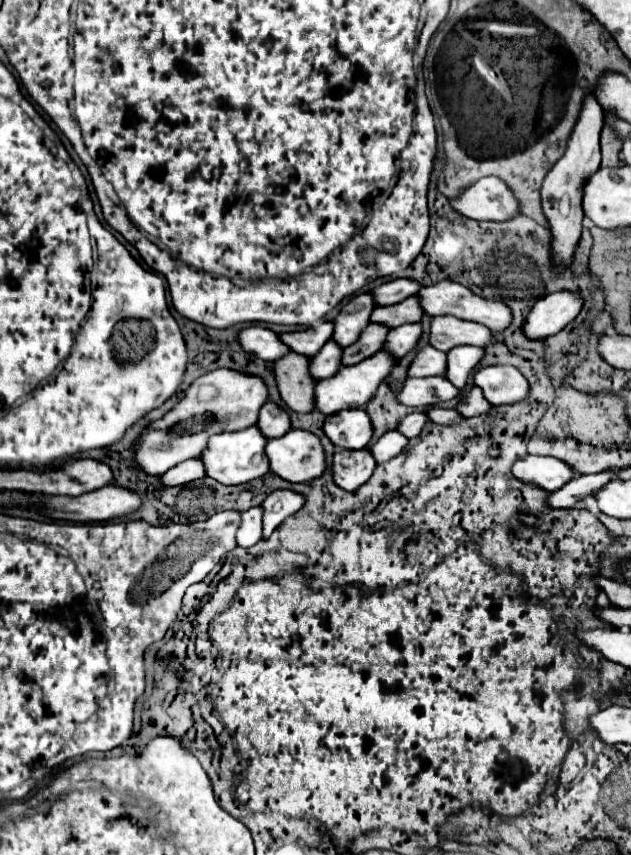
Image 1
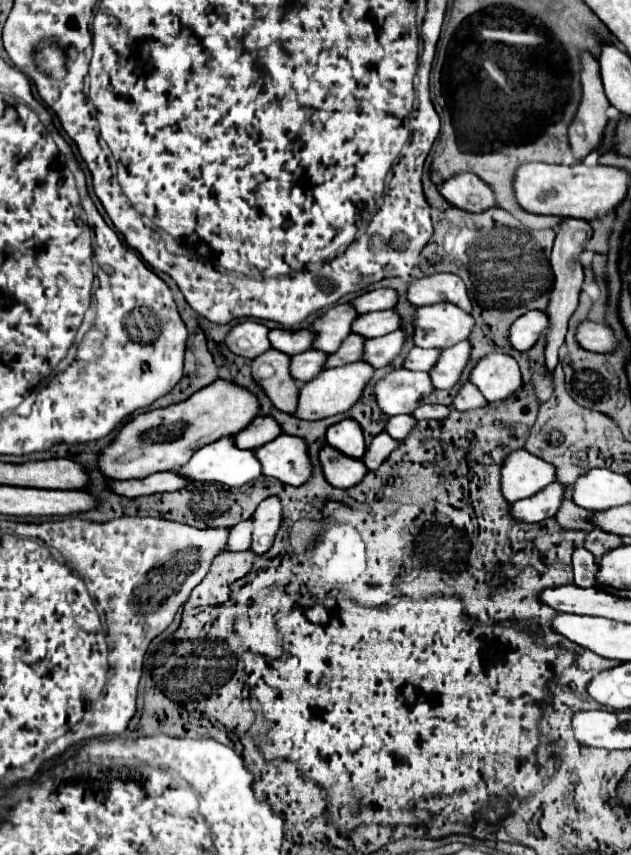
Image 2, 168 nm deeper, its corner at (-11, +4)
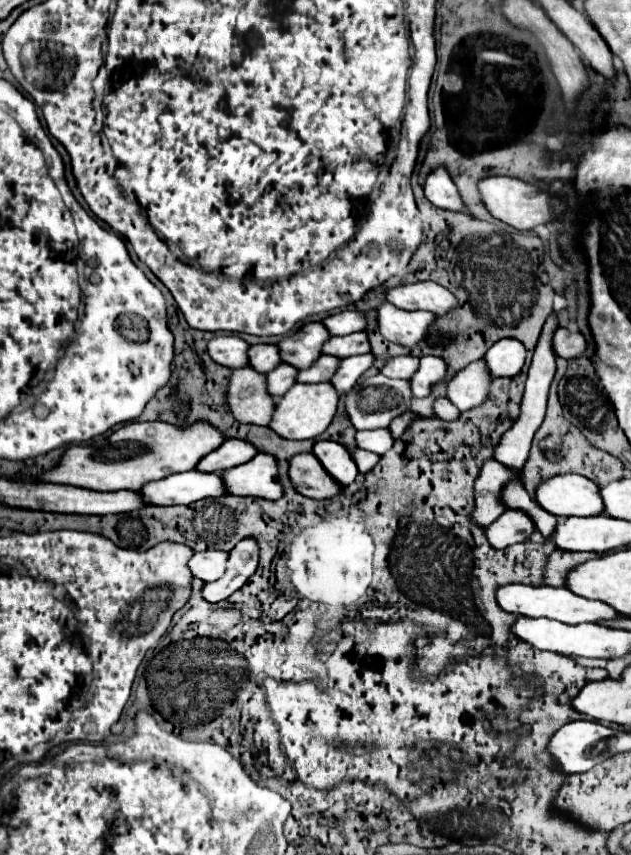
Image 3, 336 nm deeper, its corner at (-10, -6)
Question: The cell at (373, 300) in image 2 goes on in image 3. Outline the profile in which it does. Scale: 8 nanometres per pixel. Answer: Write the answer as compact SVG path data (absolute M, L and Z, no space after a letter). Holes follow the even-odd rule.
M341 311L323 319L323 325L331 331L331 335L349 335L355 331L363 331L367 327L367 313L361 311Z

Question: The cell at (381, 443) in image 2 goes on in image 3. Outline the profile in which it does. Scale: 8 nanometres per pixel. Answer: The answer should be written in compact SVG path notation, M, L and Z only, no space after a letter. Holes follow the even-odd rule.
M355 449L353 451L353 459L355 459L355 465L359 469L359 473L369 473L381 459L381 455L375 455L371 451L363 451L363 449Z

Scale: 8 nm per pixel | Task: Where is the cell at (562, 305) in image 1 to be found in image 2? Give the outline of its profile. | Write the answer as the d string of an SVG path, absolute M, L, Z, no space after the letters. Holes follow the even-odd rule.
M530 311L522 317L518 317L508 333L508 343L512 349L524 353L528 351L540 333L544 333L544 329L548 327L548 317L544 311Z

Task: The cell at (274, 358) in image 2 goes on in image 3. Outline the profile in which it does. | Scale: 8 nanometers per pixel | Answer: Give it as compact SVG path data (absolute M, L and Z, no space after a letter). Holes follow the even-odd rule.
M253 367L235 369L229 383L229 407L241 423L269 425L277 399L267 391L267 375Z

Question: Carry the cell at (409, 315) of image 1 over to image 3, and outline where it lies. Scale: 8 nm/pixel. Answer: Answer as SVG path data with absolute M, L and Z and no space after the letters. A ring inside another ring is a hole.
M367 331L343 335L343 337L331 337L323 347L323 353L335 355L341 359L353 357L353 355L363 355L369 351L371 351L371 345L369 345L369 333Z

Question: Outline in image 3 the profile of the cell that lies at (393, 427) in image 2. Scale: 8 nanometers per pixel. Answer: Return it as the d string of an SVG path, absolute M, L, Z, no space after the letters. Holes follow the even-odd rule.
M373 429L373 431L357 431L357 447L359 449L367 449L367 451L373 451L377 455L385 455L395 439L391 435L391 431L387 429Z

